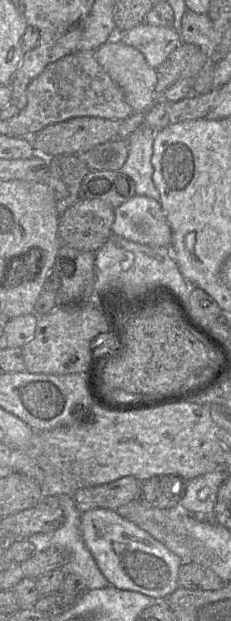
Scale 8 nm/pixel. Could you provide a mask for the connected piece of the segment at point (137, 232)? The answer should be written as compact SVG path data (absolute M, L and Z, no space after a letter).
M135 195L114 210L112 234L124 239L156 247L170 247L172 229L160 202Z

